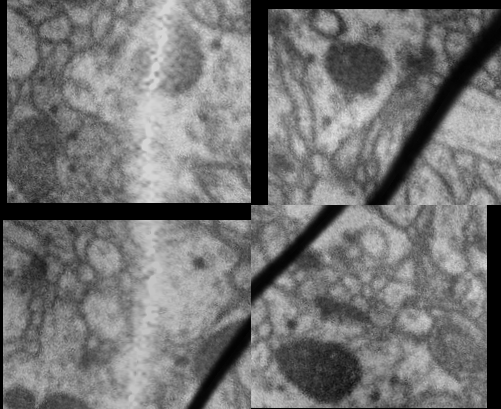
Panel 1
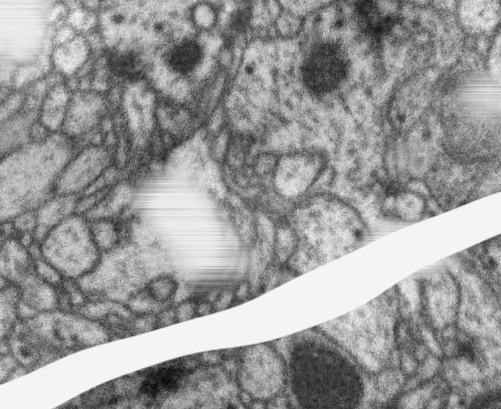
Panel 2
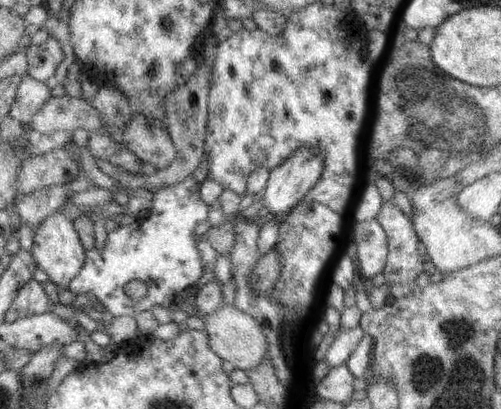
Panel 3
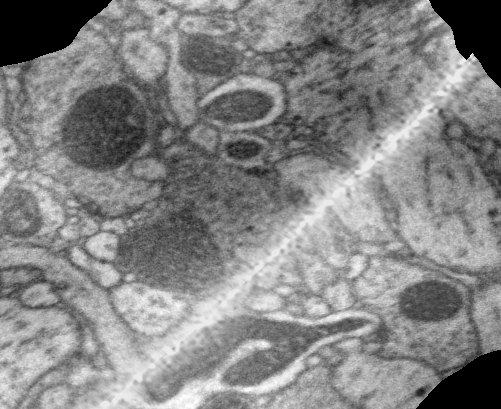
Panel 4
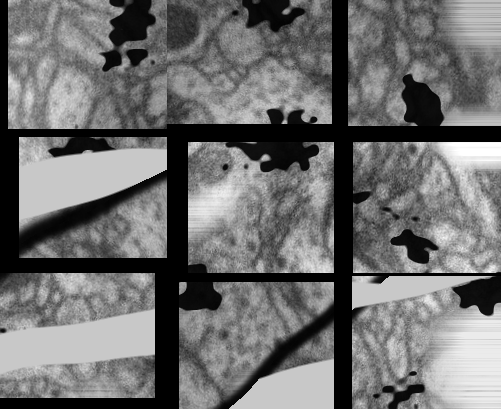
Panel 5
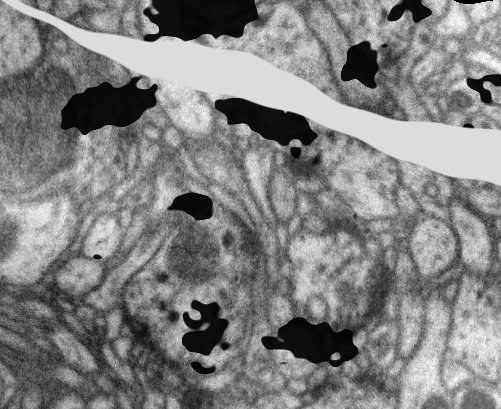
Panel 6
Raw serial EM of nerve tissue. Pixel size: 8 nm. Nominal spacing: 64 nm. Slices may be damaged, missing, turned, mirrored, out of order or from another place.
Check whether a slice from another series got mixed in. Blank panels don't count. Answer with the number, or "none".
4

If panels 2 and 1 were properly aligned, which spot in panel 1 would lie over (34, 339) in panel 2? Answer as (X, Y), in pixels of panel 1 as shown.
(453, 293)

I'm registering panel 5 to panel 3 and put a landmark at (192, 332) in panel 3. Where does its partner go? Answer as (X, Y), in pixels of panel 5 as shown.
(271, 56)

